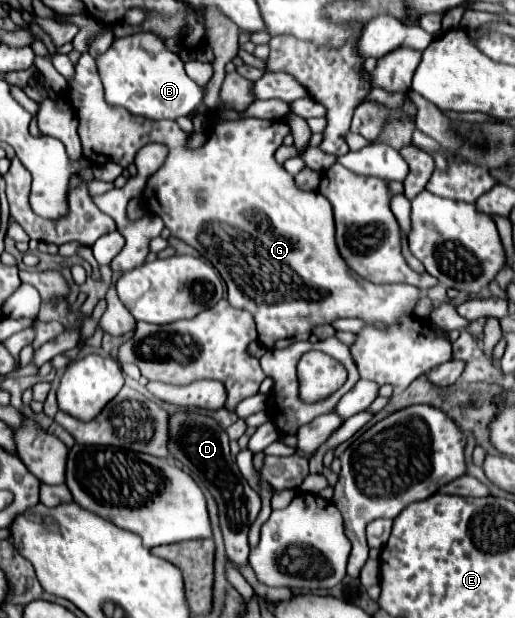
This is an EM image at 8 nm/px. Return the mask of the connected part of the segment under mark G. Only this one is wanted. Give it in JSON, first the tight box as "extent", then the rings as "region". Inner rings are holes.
{"extent":[67,52,451,392],"region":[[[87,52],[75,64],[75,78],[67,88],[67,98],[71,98],[71,106],[79,118],[82,156],[92,165],[96,166],[96,154],[99,154],[127,168],[129,162],[134,162],[139,148],[145,144],[159,142],[169,148],[163,166],[147,180],[147,210],[163,218],[173,236],[199,250],[199,254],[219,270],[227,284],[229,304],[253,314],[259,334],[269,334],[275,340],[297,342],[307,340],[315,324],[331,324],[335,318],[359,318],[365,322],[365,326],[349,346],[351,356],[359,368],[359,376],[361,380],[373,380],[375,384],[379,382],[379,386],[391,384],[395,392],[403,392],[415,378],[451,360],[451,342],[433,332],[431,322],[423,320],[421,324],[413,314],[421,298],[421,290],[417,286],[371,284],[359,280],[351,270],[347,270],[343,258],[337,252],[333,210],[329,200],[319,192],[299,190],[293,182],[293,176],[287,174],[285,168],[279,166],[273,158],[275,150],[289,134],[283,120],[241,118],[231,122],[215,122],[207,144],[199,150],[187,150],[187,134],[179,128],[177,122],[147,122],[145,118],[127,114],[123,108],[107,104],[103,98],[97,62]],[[197,192],[203,194],[203,204],[197,204]],[[379,322],[385,322],[385,330],[377,328]]]}

